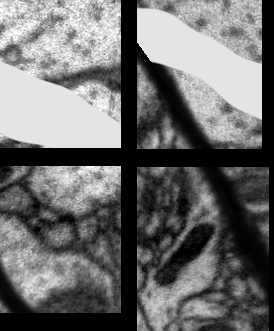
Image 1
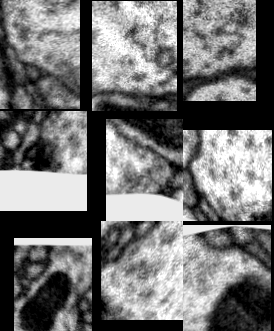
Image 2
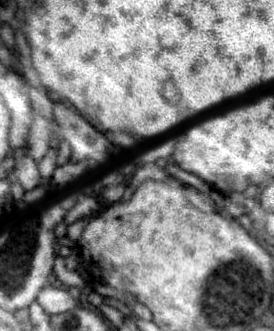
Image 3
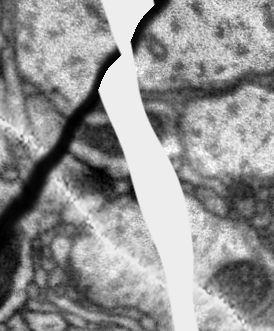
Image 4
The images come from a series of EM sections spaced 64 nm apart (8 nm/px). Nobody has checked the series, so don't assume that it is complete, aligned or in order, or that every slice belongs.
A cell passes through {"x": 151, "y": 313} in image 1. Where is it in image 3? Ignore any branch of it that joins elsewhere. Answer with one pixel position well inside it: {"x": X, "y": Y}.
{"x": 11, "y": 273}

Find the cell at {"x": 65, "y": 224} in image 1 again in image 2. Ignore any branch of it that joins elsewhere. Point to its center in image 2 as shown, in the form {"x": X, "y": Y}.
{"x": 219, "y": 238}

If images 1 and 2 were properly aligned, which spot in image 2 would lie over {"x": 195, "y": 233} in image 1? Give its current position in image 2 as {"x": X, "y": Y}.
{"x": 60, "y": 276}

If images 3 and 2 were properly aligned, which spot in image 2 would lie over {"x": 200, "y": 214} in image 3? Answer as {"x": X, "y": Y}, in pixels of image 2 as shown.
{"x": 208, "y": 249}

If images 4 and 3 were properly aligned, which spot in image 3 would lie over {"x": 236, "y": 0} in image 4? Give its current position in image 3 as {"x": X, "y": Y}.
{"x": 256, "y": 25}

